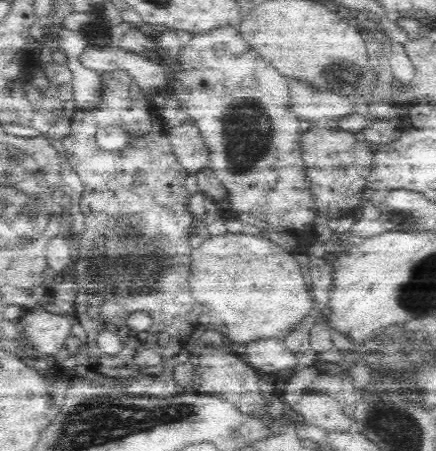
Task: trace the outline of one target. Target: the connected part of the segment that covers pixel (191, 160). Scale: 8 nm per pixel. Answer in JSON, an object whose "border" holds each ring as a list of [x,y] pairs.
{"border":[[[178,126],[168,134],[173,157],[189,175],[196,175],[209,167],[208,150],[196,126]]]}

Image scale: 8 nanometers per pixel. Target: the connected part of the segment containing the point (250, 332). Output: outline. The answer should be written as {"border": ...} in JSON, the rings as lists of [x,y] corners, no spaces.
{"border":[[[226,232],[220,236],[209,237],[192,250],[190,269],[192,272],[189,274],[188,286],[193,299],[200,306],[204,306],[208,316],[212,316],[212,326],[216,326],[218,332],[226,334],[236,344],[248,344],[260,338],[276,338],[280,341],[314,308],[310,304],[306,282],[296,258],[257,234],[251,236]]]}

